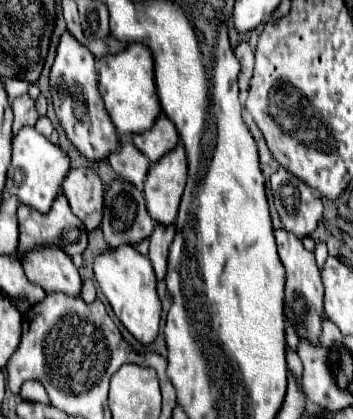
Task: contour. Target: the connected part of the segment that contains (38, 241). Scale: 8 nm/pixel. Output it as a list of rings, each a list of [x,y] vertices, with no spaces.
[[[62,193],[54,199],[54,205],[52,205],[50,213],[46,213],[46,215],[42,215],[26,205],[20,205],[18,207],[18,223],[20,223],[20,241],[18,241],[16,255],[20,259],[24,259],[26,253],[30,253],[32,249],[46,247],[46,245],[56,245],[56,247],[64,249],[68,255],[78,255],[78,253],[84,253],[84,249],[86,249],[86,243],[88,243],[86,229],[82,227],[82,221],[72,213],[72,209]]]

